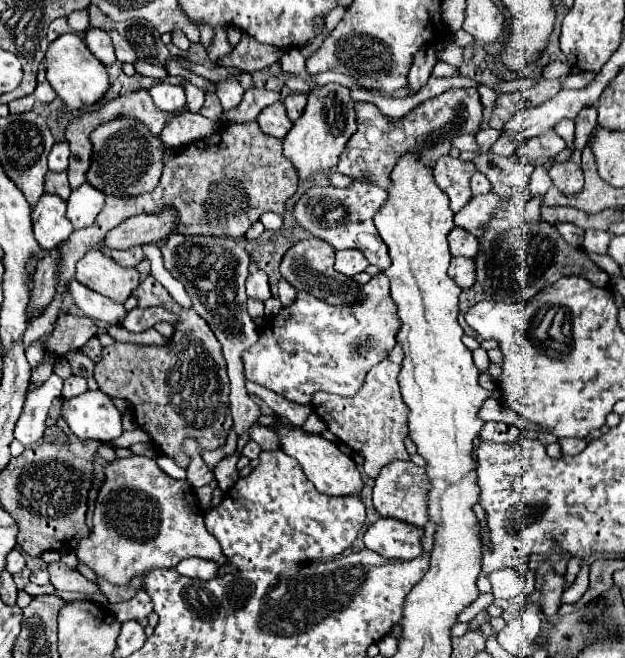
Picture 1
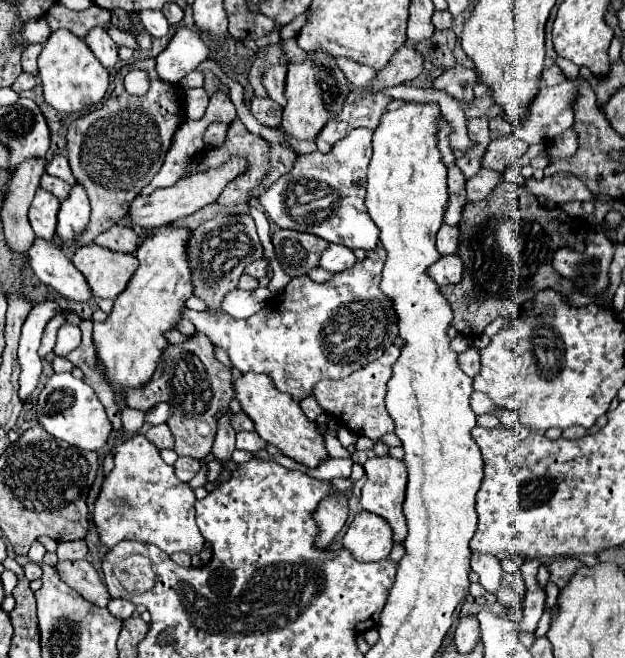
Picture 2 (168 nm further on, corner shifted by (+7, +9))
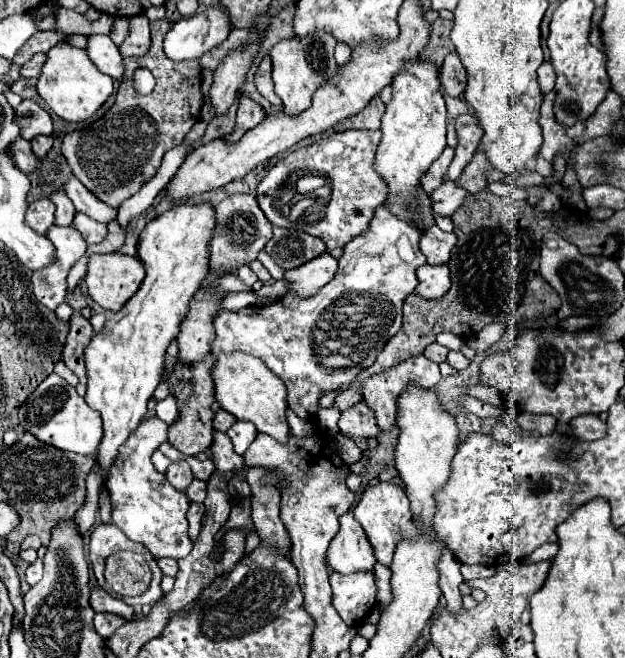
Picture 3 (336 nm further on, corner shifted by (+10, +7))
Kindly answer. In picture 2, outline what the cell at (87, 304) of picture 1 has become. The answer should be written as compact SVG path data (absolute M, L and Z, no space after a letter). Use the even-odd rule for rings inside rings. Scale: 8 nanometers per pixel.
M35 237L29 249L29 263L37 279L53 287L61 295L79 303L91 297L91 289L85 277L77 271L77 267L63 253L63 249L55 245L55 241L43 241L41 237Z

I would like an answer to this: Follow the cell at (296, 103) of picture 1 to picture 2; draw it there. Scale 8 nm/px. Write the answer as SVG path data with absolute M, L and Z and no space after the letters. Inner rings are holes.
M271 65L271 67L265 67L265 71L263 71L263 87L267 89L269 97L273 101L277 101L281 107L287 103L285 95L283 95L285 73L287 73L285 65Z

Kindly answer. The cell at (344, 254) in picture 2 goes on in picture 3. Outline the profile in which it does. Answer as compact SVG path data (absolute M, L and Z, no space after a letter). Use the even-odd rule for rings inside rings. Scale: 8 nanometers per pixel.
M328 251L314 257L312 261L286 271L286 281L290 283L292 293L296 293L298 297L308 297L314 295L320 287L324 287L328 281L332 281L332 277L338 271L338 259L332 257Z

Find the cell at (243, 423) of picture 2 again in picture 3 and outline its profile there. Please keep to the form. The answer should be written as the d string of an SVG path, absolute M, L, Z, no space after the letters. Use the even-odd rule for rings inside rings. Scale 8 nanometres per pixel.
M220 409L216 415L214 415L214 429L216 431L228 431L232 425L236 423L236 417L224 409Z

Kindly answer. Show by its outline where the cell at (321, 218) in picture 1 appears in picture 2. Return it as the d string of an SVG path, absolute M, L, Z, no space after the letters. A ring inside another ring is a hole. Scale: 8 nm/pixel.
M359 127L337 141L331 153L313 151L299 155L293 169L259 195L259 203L265 207L269 219L273 219L277 227L311 233L349 249L375 249L379 243L379 229L373 225L365 207L365 177L373 153L371 137L371 129Z

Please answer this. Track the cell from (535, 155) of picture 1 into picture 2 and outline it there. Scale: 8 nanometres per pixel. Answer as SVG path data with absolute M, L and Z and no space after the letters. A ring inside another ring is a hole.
M513 135L499 137L499 139L489 143L489 147L487 147L487 151L485 151L483 159L481 159L481 167L503 173L507 165L511 165L515 159L523 157L527 147L529 145L525 141L521 141L521 139L513 137Z

